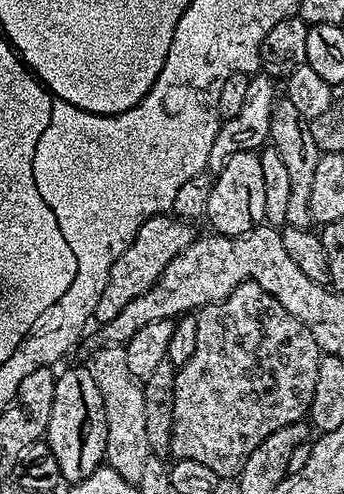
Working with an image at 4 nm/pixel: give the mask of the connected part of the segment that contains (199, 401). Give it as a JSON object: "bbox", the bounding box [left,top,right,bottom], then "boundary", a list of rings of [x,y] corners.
{"bbox":[169,279,323,478],"boundary":[[[252,279],[245,281],[242,285],[236,285],[226,297],[216,303],[210,303],[196,314],[198,327],[198,345],[195,347],[195,353],[187,358],[185,366],[177,369],[177,378],[175,379],[175,411],[173,412],[173,430],[169,440],[169,453],[177,459],[195,459],[211,471],[217,473],[218,478],[232,478],[240,474],[245,461],[279,427],[293,425],[296,421],[302,420],[309,412],[309,404],[315,395],[315,379],[319,375],[319,363],[323,356],[321,349],[317,346],[315,335],[295,315],[283,308],[271,294],[260,285],[258,281]]]}

